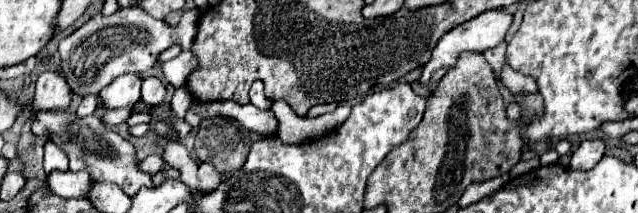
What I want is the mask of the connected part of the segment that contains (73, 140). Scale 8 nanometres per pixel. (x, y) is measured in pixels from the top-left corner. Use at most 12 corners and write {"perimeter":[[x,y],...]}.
{"perimeter":[[37,112],[73,172],[135,196],[153,186],[129,140],[95,114]]}

